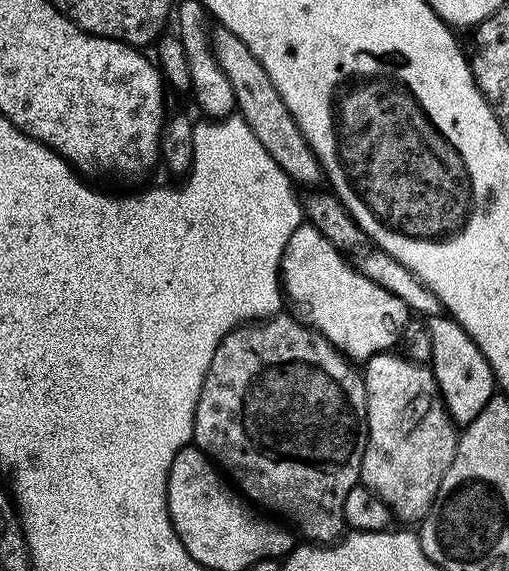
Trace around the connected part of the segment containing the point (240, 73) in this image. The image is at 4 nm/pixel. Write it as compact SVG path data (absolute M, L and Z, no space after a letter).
M222 26L210 29L211 49L215 52L217 62L221 70L225 70L225 78L233 82L233 94L238 115L246 120L249 130L257 134L257 142L265 146L269 158L281 166L281 170L296 185L311 184L307 186L319 186L324 183L325 173L319 165L319 160L313 154L305 134L297 126L293 114L289 114L289 106L281 102L281 94L277 94L277 86L273 86L273 78L265 74L265 66L253 58L253 50L233 34L233 30Z

